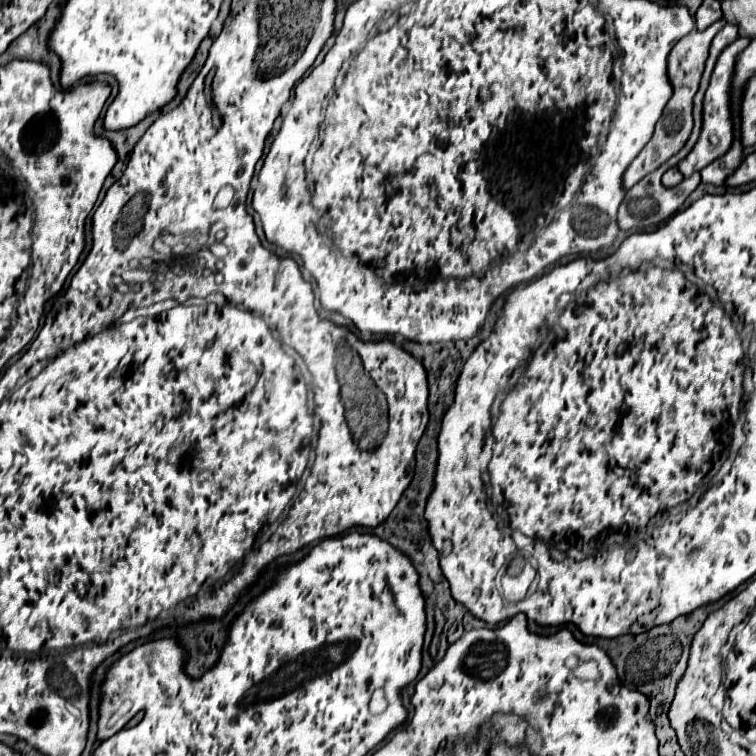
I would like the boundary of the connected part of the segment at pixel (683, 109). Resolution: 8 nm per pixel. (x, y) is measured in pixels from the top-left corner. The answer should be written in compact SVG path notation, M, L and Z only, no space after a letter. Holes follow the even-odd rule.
M717 20L715 24L711 24L707 30L699 32L689 32L689 36L685 36L673 50L667 62L667 74L671 76L671 84L673 84L673 96L667 102L667 108L663 110L663 116L659 120L659 124L655 126L655 134L651 138L651 144L647 144L647 148L643 148L643 152L631 162L631 168L627 168L625 176L623 176L623 186L631 188L633 184L637 184L641 178L645 178L649 172L657 170L663 162L667 162L673 154L677 154L685 142L691 136L693 130L693 98L699 90L699 82L705 70L705 62L709 56L709 46L711 40L715 38L715 34L725 26L725 20ZM671 116L671 118L669 118Z

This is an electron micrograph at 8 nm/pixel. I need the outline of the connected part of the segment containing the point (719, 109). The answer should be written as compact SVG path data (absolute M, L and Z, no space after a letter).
M739 38L735 40L733 44L729 44L719 60L717 60L717 66L713 70L713 76L711 76L711 84L707 88L707 94L705 94L705 106L703 106L703 130L701 130L701 136L695 144L695 148L691 150L691 154L679 164L679 170L681 174L687 178L691 176L693 172L699 172L703 170L707 164L711 164L713 160L721 158L723 154L729 152L731 144L733 144L733 110L731 110L731 82L735 78L735 62L737 62L737 56L739 52L743 52L743 48L747 48L747 44L751 42L751 38Z

